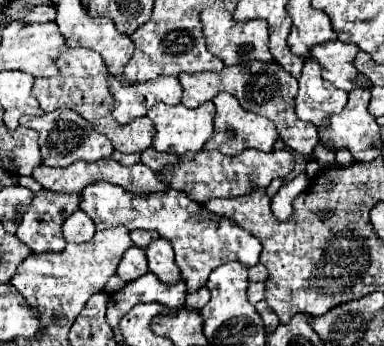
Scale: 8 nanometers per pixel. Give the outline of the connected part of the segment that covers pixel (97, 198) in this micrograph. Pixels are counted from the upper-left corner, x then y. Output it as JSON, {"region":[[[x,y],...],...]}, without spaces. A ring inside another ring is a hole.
{"region":[[[96,181],[82,191],[80,209],[90,215],[96,229],[108,229],[116,225],[124,225],[128,231],[156,229],[160,237],[172,243],[176,253],[176,263],[182,271],[188,291],[196,291],[204,287],[208,275],[218,265],[226,261],[240,261],[252,267],[258,263],[258,257],[262,253],[262,243],[254,235],[240,229],[230,219],[208,211],[204,205],[192,201],[188,195],[176,189],[168,189],[164,193],[134,195],[112,183]]]}

